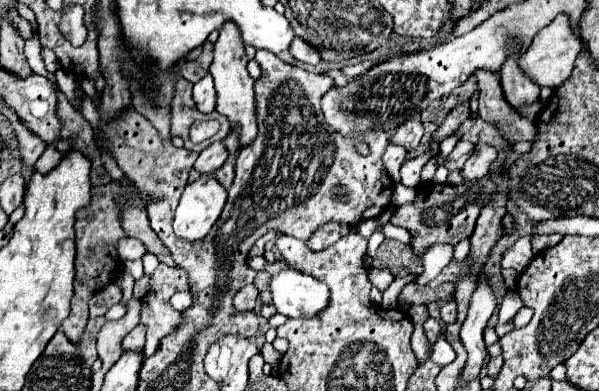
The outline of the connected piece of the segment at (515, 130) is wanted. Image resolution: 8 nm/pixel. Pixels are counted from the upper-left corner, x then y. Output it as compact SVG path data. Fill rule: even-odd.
M479 70L475 74L479 84L479 118L485 122L497 124L497 130L507 142L517 140L533 140L537 128L531 120L519 116L517 110L509 108L509 102L503 96L501 76L499 72L485 72ZM525 124L525 126L523 126Z

